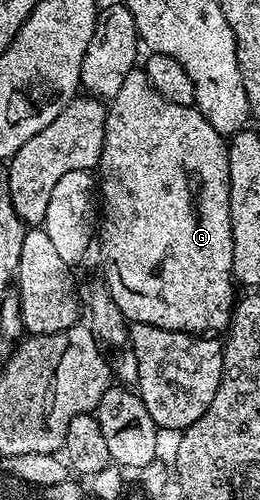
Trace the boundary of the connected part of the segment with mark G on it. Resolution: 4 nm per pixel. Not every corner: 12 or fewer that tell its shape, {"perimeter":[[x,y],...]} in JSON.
{"perimeter":[[145,70],[109,100],[102,271],[130,323],[236,306],[230,148]]}

